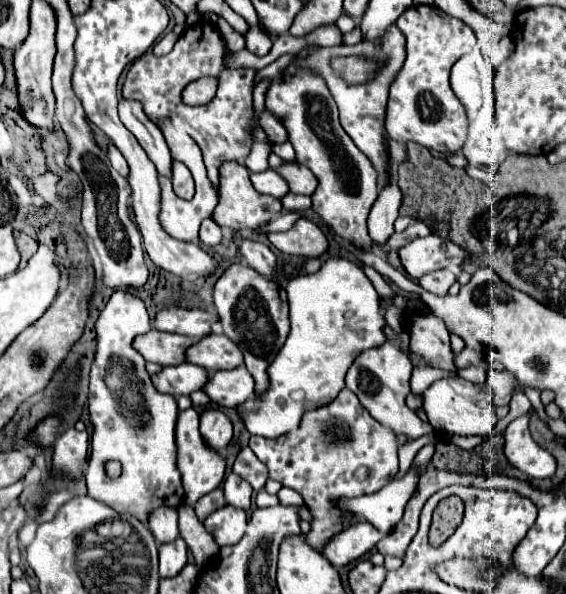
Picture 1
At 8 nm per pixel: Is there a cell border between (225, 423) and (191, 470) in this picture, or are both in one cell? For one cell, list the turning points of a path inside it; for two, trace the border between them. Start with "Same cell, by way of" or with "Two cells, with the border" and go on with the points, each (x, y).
Two cells, with the border (199, 411), (201, 435), (204, 437), (204, 440), (207, 442), (207, 445), (210, 445), (212, 448), (215, 448), (218, 451), (221, 451)

